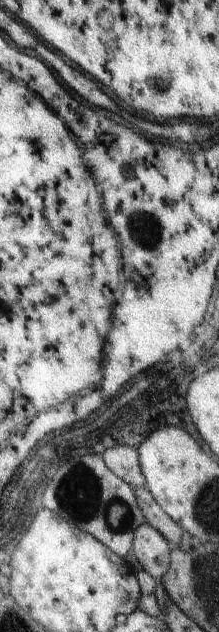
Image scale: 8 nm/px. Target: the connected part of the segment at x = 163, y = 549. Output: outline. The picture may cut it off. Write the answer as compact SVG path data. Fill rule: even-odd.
M142 522L142 525L134 530L131 548L141 569L156 581L160 581L168 569L172 548L169 543L148 523Z

